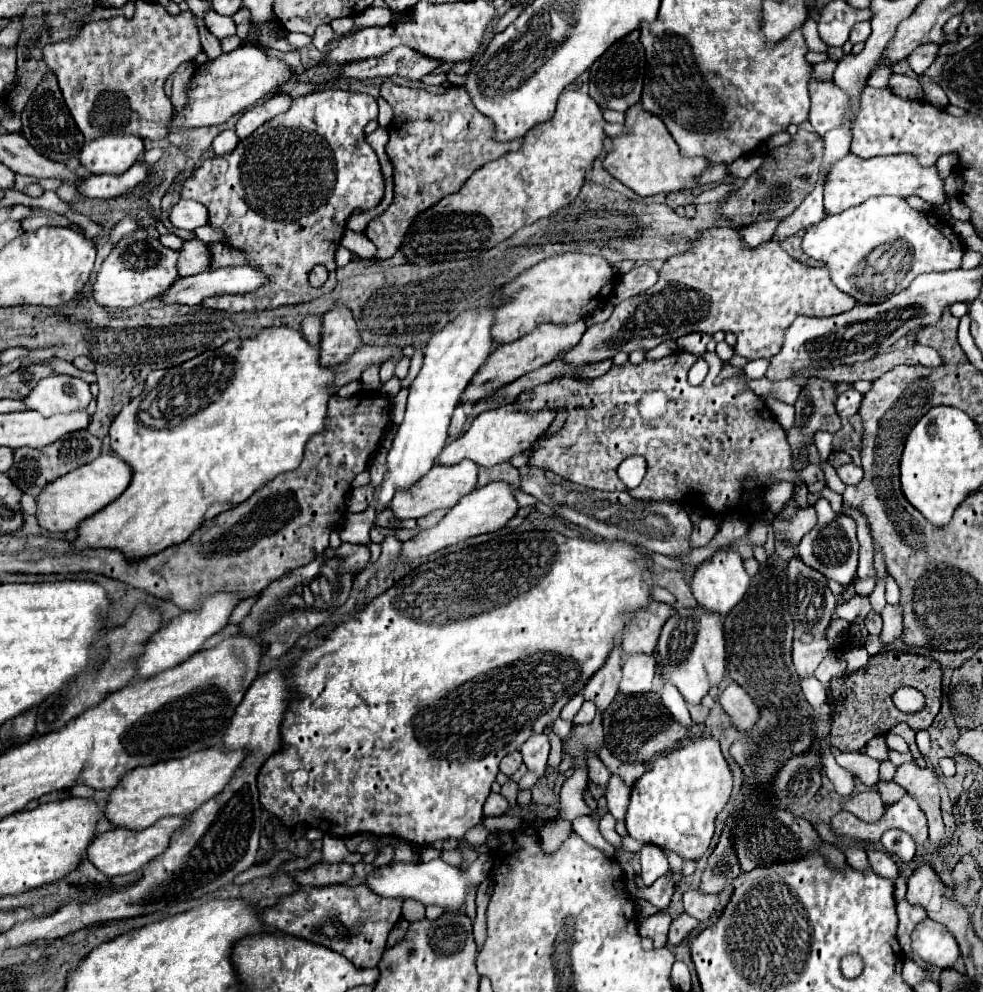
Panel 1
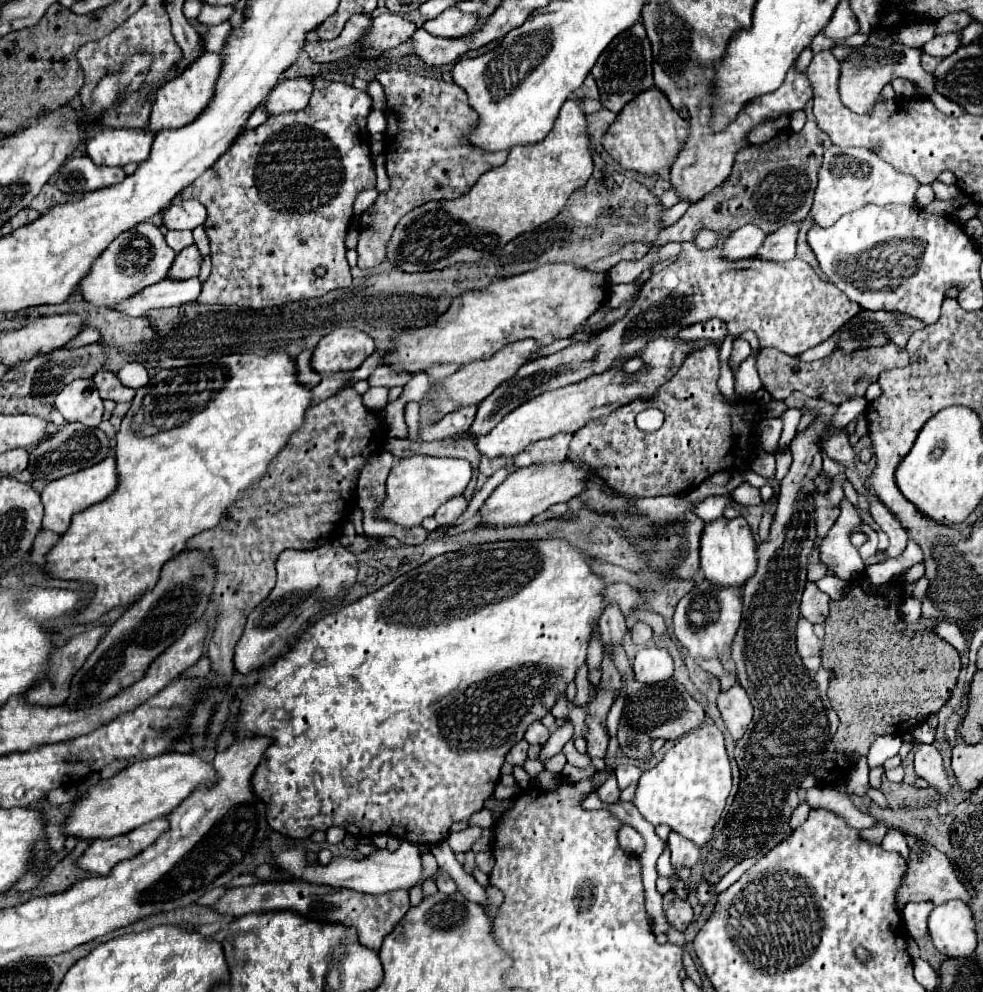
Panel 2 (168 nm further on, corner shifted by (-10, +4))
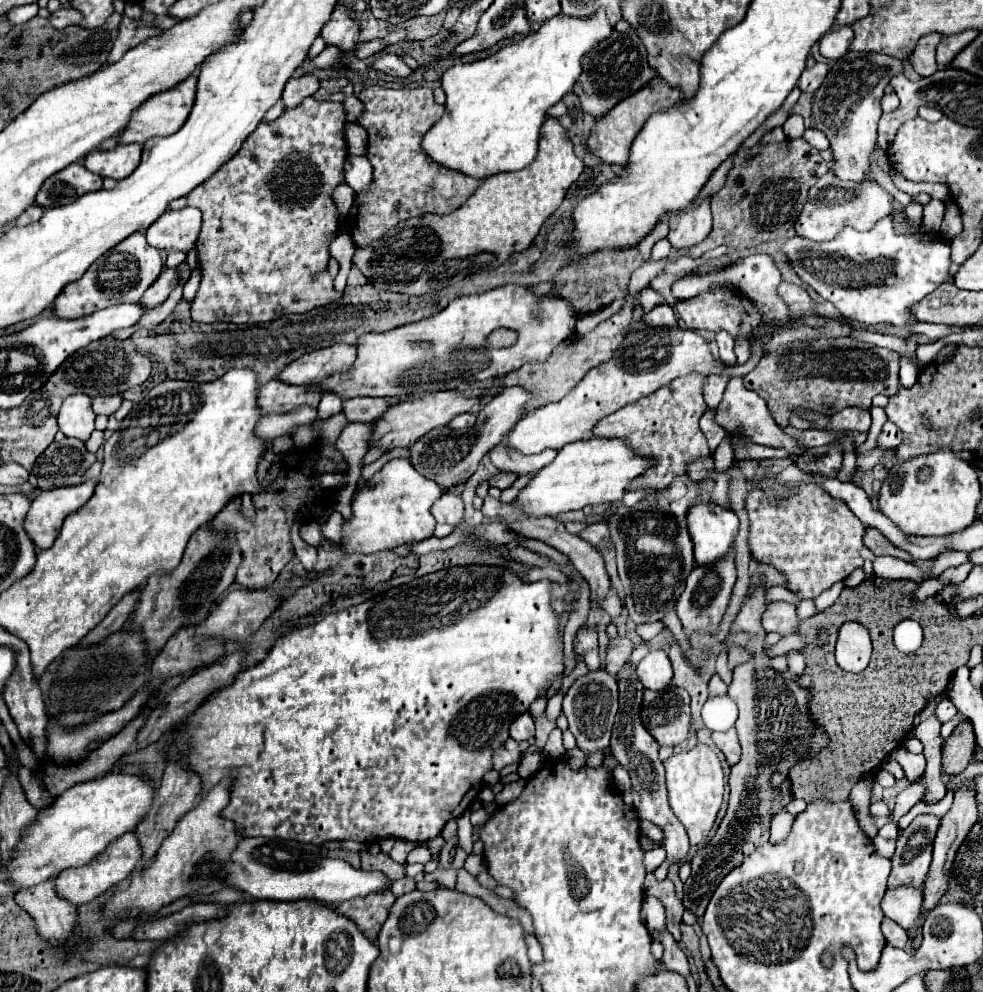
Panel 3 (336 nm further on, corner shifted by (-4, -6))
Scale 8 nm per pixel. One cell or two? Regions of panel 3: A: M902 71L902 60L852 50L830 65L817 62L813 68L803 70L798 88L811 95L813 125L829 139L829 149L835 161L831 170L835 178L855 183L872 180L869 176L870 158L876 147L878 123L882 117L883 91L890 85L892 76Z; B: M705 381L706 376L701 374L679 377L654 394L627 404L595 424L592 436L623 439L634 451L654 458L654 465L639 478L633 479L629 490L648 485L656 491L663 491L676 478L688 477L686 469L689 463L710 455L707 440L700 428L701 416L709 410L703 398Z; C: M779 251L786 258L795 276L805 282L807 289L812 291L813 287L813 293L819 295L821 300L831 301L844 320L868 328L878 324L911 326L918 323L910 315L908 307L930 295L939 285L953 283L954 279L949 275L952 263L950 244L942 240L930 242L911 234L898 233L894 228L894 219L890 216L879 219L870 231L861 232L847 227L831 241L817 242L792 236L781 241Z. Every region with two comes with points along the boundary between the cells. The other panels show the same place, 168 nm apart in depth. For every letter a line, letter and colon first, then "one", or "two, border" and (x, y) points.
A: two, border (829, 65), (824, 79), (811, 95)
B: one
C: one

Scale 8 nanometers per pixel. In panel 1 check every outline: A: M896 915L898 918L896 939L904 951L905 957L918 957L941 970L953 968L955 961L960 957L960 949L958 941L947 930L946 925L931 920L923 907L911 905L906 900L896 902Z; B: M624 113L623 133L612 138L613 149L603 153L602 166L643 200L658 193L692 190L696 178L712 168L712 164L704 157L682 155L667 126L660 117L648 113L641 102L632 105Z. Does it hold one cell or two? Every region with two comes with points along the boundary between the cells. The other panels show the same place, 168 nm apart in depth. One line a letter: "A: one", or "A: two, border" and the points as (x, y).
A: two, border (927, 918), (923, 918), (910, 934), (911, 953), (913, 956)
B: one

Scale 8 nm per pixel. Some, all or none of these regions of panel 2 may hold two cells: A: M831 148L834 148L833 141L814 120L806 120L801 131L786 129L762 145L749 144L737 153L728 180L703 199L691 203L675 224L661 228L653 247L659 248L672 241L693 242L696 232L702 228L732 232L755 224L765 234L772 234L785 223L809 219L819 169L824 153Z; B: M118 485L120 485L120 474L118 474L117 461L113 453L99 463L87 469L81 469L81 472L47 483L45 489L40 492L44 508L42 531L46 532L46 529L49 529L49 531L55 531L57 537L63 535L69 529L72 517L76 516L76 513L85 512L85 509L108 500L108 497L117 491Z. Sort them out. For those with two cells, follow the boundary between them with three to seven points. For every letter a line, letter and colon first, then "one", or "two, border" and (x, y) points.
A: one
B: one

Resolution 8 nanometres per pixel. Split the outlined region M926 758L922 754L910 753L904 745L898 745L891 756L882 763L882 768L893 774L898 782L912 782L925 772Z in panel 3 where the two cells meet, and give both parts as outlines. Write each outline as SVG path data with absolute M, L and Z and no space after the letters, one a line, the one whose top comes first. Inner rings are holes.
M898 745L891 752L890 757L903 767L907 782L915 781L915 779L918 779L925 772L926 758L922 754L910 753L904 745Z
M892 757L887 758L882 763L882 768L893 774L898 782L901 782L901 779L902 782L906 781L905 771L903 767L901 767L901 765L899 765L899 763L895 761L895 759L893 759Z

